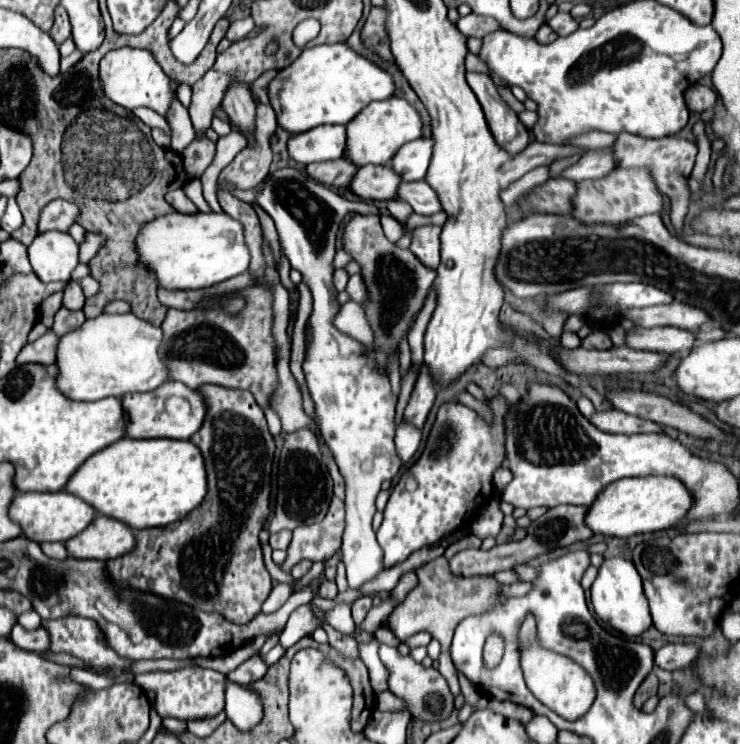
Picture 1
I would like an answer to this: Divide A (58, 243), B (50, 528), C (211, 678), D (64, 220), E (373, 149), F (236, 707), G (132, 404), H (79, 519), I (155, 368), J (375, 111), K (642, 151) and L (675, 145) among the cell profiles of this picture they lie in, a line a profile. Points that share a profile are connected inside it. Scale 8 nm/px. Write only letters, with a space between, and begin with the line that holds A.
A
B H
C
D
E J
F
G
I
K L

